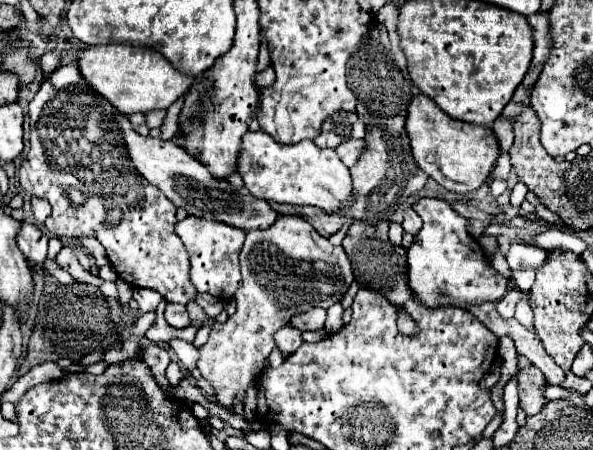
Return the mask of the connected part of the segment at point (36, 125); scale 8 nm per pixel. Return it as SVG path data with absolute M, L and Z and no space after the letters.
M75 62L53 70L51 76L41 84L37 96L29 102L31 148L19 168L21 188L27 194L43 198L53 206L51 216L45 220L45 226L51 234L59 238L95 236L107 250L109 264L125 282L135 288L153 288L161 292L167 302L189 304L195 300L197 290L189 278L191 262L187 258L187 250L173 230L177 222L177 208L163 196L159 188L151 186L135 170L127 156L115 114L117 110L111 106L111 102L107 102L81 78Z

